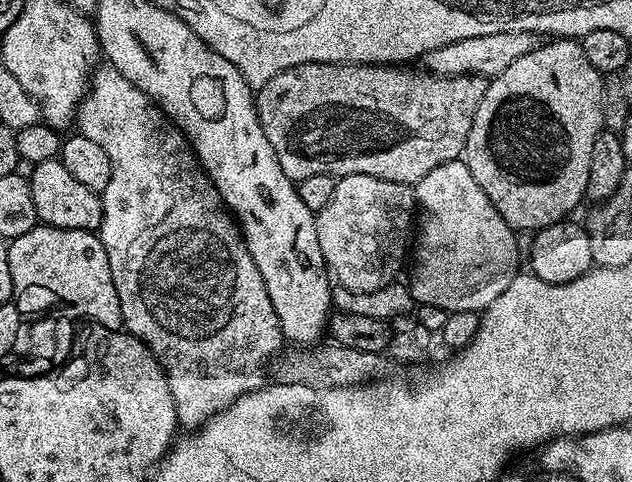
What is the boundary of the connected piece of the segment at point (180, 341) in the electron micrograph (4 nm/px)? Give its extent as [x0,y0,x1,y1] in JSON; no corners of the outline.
[74,67,282,430]

